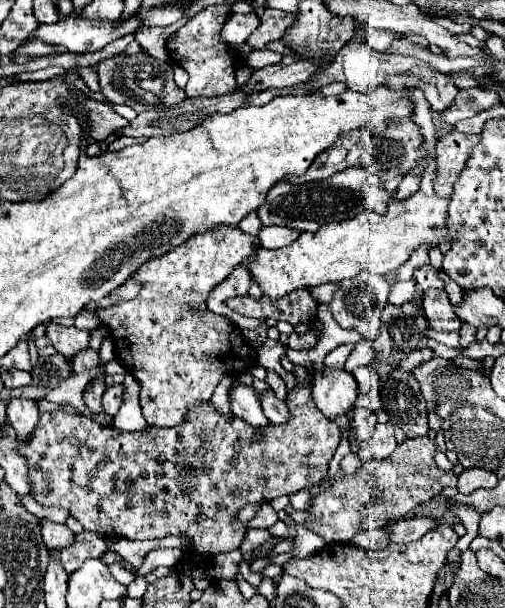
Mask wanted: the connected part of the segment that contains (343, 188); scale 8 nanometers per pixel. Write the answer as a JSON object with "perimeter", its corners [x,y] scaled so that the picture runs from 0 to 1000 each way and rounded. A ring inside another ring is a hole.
{"perimeter":[[[689,276],[653,289],[650,296],[618,303],[574,303],[574,299],[547,303],[547,309],[531,316],[523,339],[511,342],[511,355],[523,372],[550,368],[586,375],[594,382],[626,382],[634,372],[650,365],[689,362],[721,345],[760,352],[768,329],[772,319],[760,313],[756,296],[745,286],[737,286],[725,276]]]}

